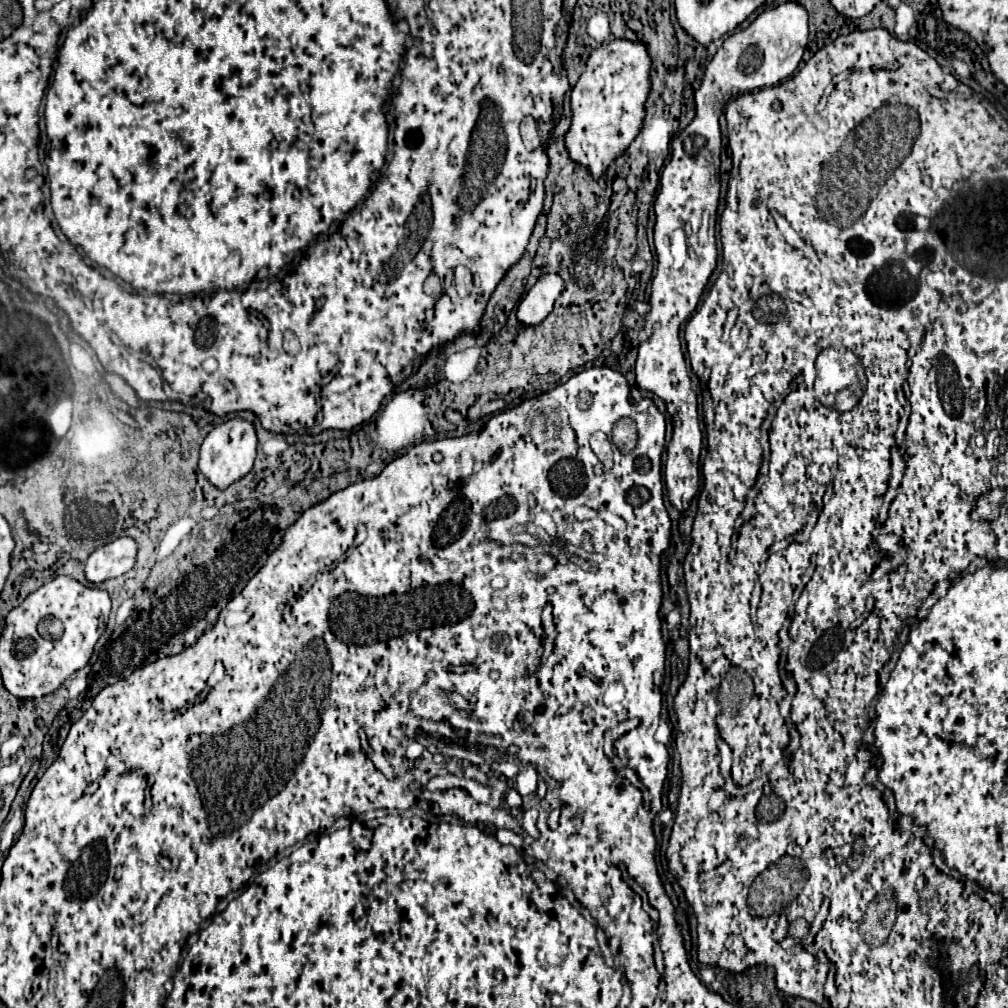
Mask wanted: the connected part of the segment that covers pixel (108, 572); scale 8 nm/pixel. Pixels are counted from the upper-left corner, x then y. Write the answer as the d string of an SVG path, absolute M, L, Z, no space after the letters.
M120 536L114 542L98 548L86 560L88 582L104 582L108 578L122 576L136 564L138 546L130 536Z

